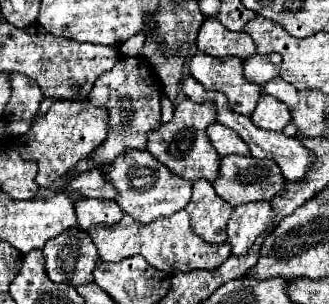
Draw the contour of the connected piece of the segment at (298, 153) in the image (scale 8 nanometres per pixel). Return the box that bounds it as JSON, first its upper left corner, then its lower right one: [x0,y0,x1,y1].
[183,75,313,181]

